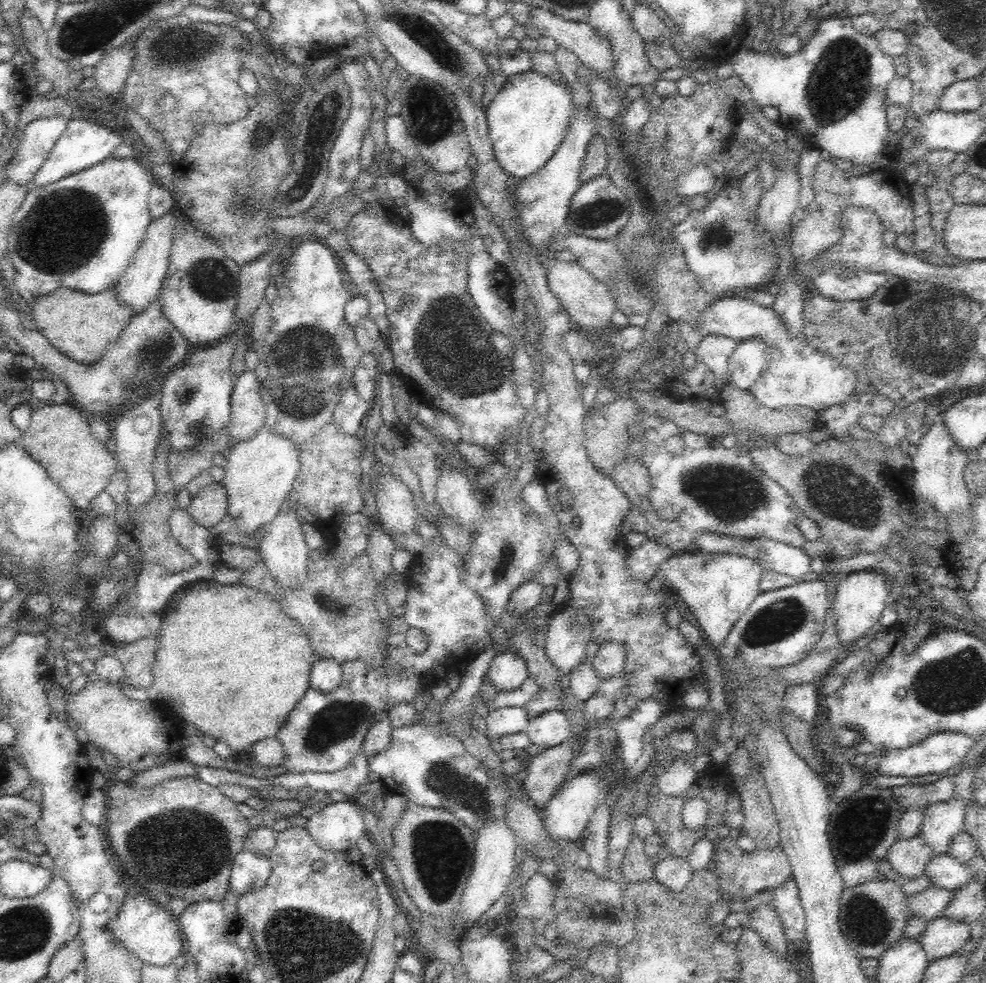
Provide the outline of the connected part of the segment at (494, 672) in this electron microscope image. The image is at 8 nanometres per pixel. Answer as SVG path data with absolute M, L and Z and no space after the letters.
M504 649L490 663L487 680L496 692L516 690L528 678L529 670L522 657L513 650Z

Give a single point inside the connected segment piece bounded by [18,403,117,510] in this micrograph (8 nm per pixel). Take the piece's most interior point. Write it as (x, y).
(59, 438)

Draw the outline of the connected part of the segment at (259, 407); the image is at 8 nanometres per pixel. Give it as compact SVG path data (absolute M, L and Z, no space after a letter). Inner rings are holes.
M246 370L235 377L230 396L230 446L252 438L265 425L268 408L254 370Z

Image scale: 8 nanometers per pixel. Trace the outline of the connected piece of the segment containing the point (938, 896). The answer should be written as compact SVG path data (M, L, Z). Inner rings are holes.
M930 886L927 889L915 892L913 889L909 893L908 909L910 915L932 920L944 917L944 910L952 900L953 890Z

